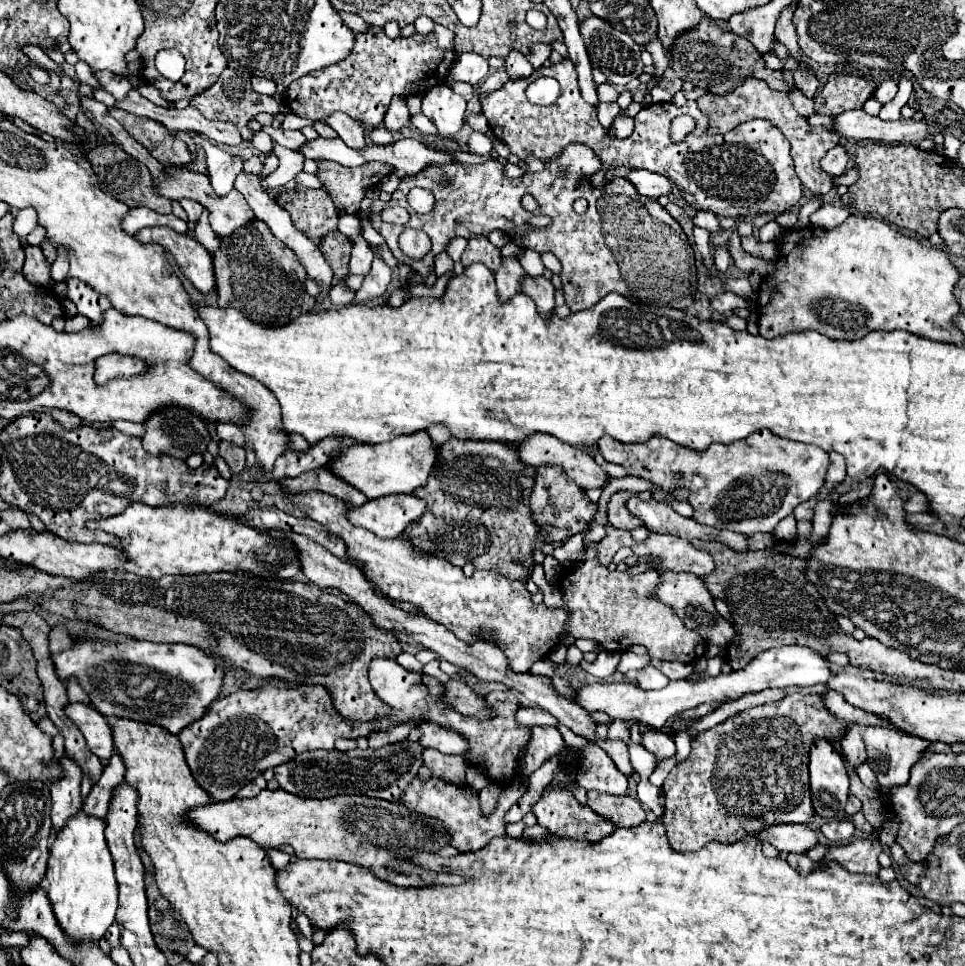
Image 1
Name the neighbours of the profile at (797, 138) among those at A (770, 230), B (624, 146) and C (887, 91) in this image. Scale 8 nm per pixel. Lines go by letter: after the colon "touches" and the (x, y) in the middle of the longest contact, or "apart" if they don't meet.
A: apart
B: touches (750, 120)
C: apart

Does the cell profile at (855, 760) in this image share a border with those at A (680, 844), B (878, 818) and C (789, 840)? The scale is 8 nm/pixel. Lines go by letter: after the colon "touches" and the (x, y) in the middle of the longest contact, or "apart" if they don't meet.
A: touches (844, 732)
B: touches (851, 767)
C: apart

